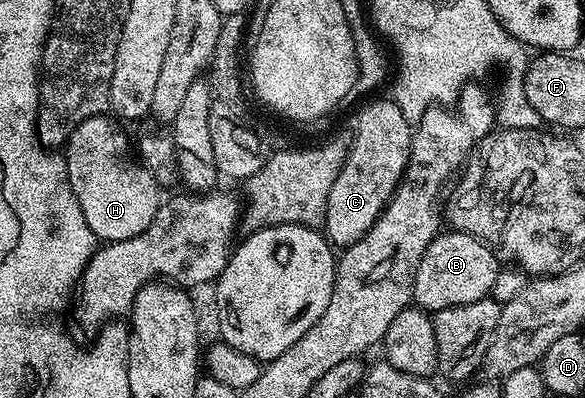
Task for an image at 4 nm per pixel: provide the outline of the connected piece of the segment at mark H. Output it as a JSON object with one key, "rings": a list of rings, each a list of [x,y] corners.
{"rings":[[[113,115],[83,119],[83,123],[71,131],[63,146],[67,175],[71,179],[75,199],[79,199],[79,207],[83,207],[83,219],[87,219],[87,227],[91,227],[101,243],[131,239],[147,231],[163,200],[163,194],[157,190],[158,178],[154,171],[138,163],[135,157],[133,162],[129,154],[129,137],[124,127]]]}

